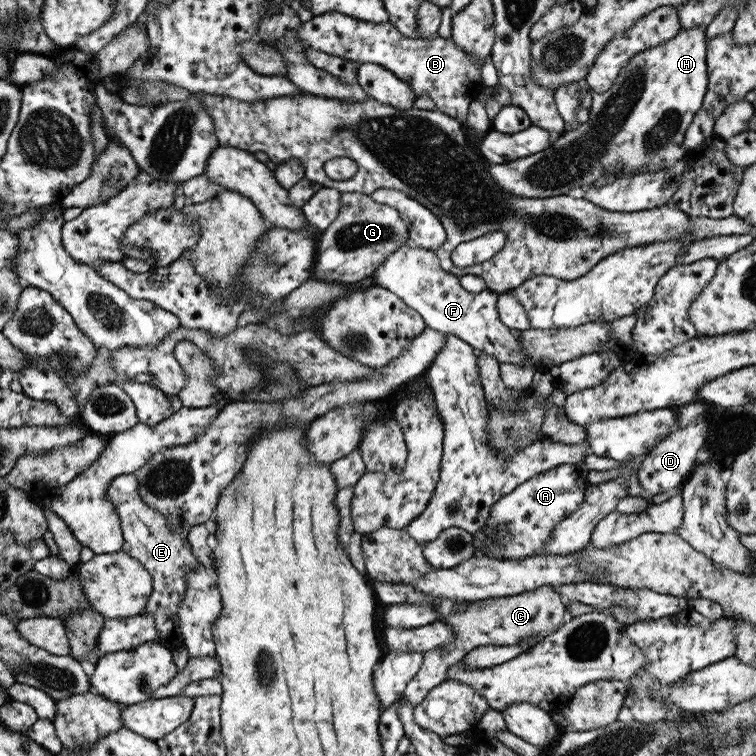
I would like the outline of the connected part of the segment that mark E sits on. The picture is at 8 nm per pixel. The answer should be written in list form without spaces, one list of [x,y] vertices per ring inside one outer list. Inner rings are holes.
[[[134,474],[120,475],[109,484],[107,495],[121,521],[125,550],[135,558],[144,568],[148,569],[152,577],[152,592],[141,614],[155,617],[155,627],[159,632],[158,644],[168,650],[182,648],[183,636],[180,632],[179,608],[184,600],[187,589],[187,574],[197,564],[189,541],[180,533],[168,526],[168,521],[156,510],[152,510],[138,492],[138,481]]]

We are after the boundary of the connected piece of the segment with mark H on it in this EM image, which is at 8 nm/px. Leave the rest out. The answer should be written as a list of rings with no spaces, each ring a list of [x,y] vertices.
[[[706,26],[685,28],[671,40],[642,50],[633,56],[620,71],[611,88],[603,93],[595,93],[588,84],[592,104],[588,120],[572,130],[564,130],[556,142],[536,154],[520,157],[504,164],[487,162],[491,177],[497,185],[517,197],[543,199],[566,195],[576,186],[589,186],[601,181],[603,176],[613,172],[633,171],[640,173],[656,172],[670,168],[688,154],[682,144],[685,132],[692,119],[701,109],[708,84]]]

